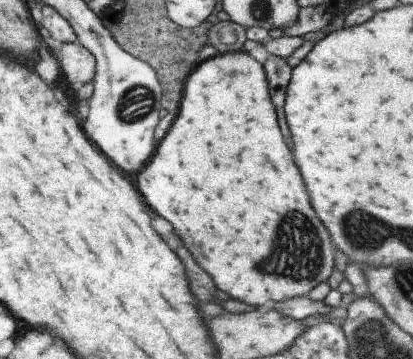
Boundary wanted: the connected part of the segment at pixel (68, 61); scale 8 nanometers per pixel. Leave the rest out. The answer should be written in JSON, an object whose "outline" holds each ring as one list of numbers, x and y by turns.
{"outline":[[62,43,57,54,61,56,59,68,72,87,92,82,96,77,96,55,81,43]]}

